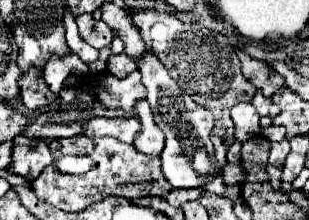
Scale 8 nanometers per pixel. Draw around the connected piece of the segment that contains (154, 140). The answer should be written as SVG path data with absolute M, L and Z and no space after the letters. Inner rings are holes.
M147 100L137 101L135 109L140 121L142 121L142 129L134 139L134 147L146 155L160 155L162 143L164 143L164 133L154 123L153 113Z

